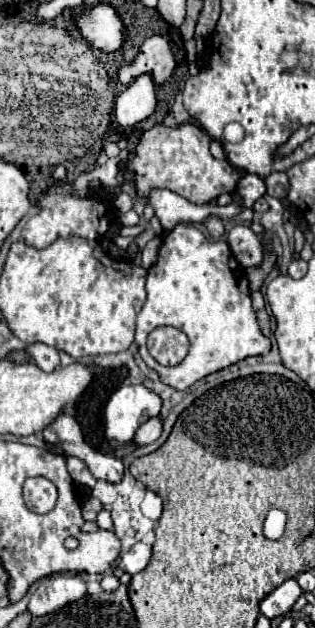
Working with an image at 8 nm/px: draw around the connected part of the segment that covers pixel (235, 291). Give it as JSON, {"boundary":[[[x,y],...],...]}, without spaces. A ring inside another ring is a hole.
{"boundary":[[[183,223],[165,235],[157,263],[147,273],[147,301],[137,315],[135,343],[147,367],[155,369],[163,383],[179,391],[245,357],[265,355],[271,347],[271,341],[259,331],[247,277],[231,255],[229,245],[211,241],[195,225]],[[157,327],[177,327],[189,335],[191,347],[181,365],[163,367],[147,353],[147,335]]]}

